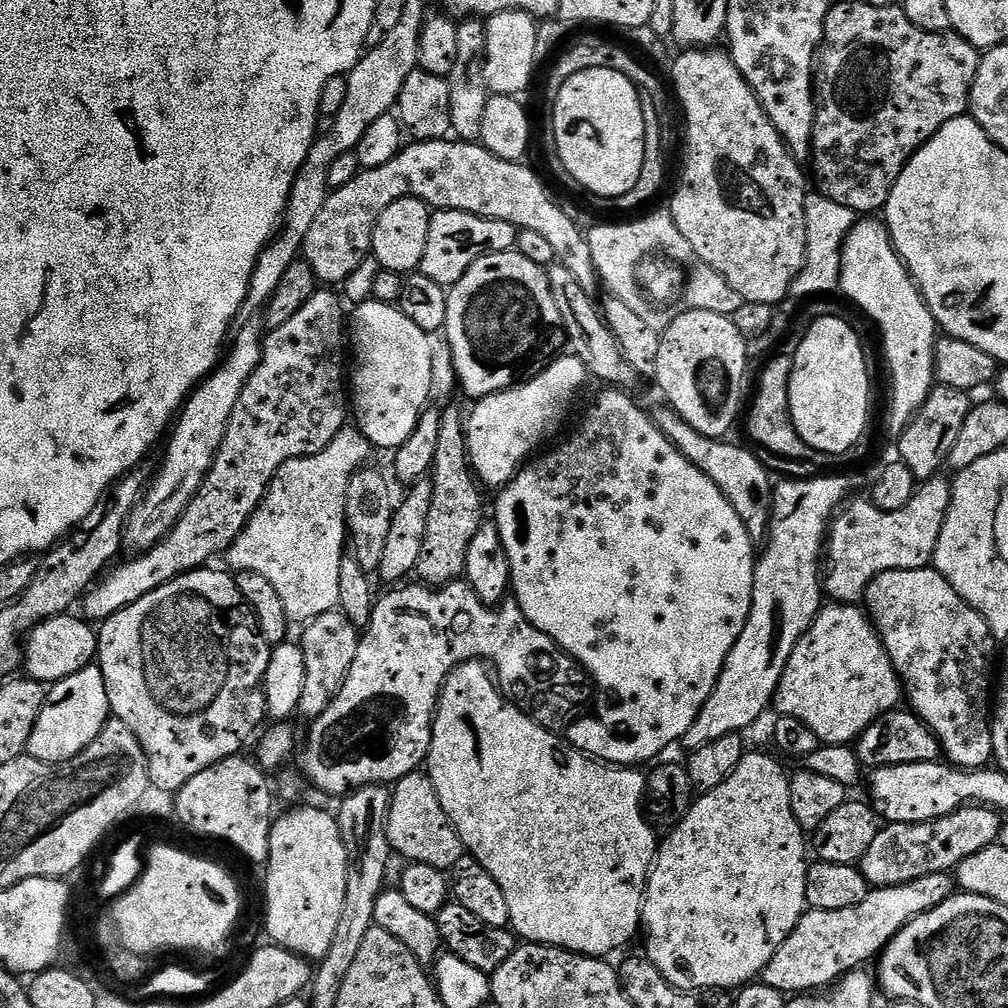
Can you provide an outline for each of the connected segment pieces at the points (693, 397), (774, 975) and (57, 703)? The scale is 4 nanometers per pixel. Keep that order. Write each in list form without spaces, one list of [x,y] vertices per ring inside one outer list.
[[[688,308],[684,310],[681,316],[673,315],[669,319],[666,327],[660,332],[660,345],[658,346],[658,370],[654,377],[654,383],[664,391],[664,396],[670,407],[688,423],[691,428],[698,430],[698,434],[702,434],[706,438],[714,438],[715,440],[725,439],[729,434],[728,431],[736,424],[736,419],[741,419],[742,409],[746,404],[746,396],[744,400],[744,379],[748,376],[748,365],[750,359],[747,354],[748,341],[744,339],[742,334],[738,334],[738,326],[734,326],[731,316],[723,316],[722,314],[714,314],[710,310],[698,310],[697,308]]]
[[[942,871],[926,874],[926,878],[918,878],[902,886],[872,888],[858,906],[846,906],[846,910],[813,908],[805,911],[790,938],[778,946],[778,954],[774,954],[765,966],[762,982],[785,994],[812,994],[827,989],[848,973],[867,965],[864,964],[867,960],[875,961],[896,937],[898,930],[918,918],[918,914],[926,914],[926,910],[942,906],[942,902],[949,900],[957,888],[955,879],[947,871]]]
[[[89,666],[78,670],[78,674],[70,674],[70,678],[60,680],[47,689],[42,706],[42,714],[38,714],[38,722],[30,734],[27,755],[47,764],[57,764],[73,760],[98,734],[110,719],[106,682],[102,670],[98,666]]]

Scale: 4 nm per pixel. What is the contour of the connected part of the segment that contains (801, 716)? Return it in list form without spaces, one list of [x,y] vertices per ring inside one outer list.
[[[832,602],[829,605],[829,608],[828,605],[821,607],[816,621],[804,631],[794,646],[776,687],[774,708],[777,708],[780,716],[798,718],[798,722],[810,726],[821,745],[851,745],[859,741],[860,735],[879,716],[886,715],[899,705],[896,703],[902,700],[902,685],[867,611],[856,604]]]

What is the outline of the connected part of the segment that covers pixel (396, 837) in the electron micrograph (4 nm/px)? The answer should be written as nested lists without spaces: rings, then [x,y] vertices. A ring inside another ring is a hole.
[[[417,770],[406,774],[396,781],[391,793],[392,801],[388,811],[388,841],[393,853],[397,857],[405,856],[405,861],[413,864],[425,864],[426,866],[451,870],[465,856],[466,849],[456,832],[456,828],[450,822],[446,810],[442,810],[442,802],[438,802],[438,790],[434,790],[434,782],[428,776],[427,771]]]

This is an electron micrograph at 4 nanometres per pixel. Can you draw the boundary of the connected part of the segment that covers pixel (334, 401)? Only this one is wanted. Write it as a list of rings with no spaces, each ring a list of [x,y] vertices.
[[[332,290],[316,291],[316,293],[313,294],[313,296],[310,298],[310,302],[306,302],[306,306],[302,306],[302,310],[298,310],[298,314],[294,314],[294,318],[290,318],[290,322],[285,322],[284,325],[271,329],[271,331],[267,333],[266,339],[264,341],[264,354],[262,358],[260,359],[260,365],[258,366],[258,370],[254,372],[254,374],[250,378],[250,382],[248,382],[246,386],[244,387],[244,389],[242,390],[242,394],[238,398],[238,406],[234,406],[234,414],[230,416],[230,422],[228,423],[228,433],[226,434],[226,438],[222,438],[222,446],[220,447],[220,449],[218,450],[218,454],[216,455],[216,463],[213,464],[212,468],[208,471],[208,476],[207,478],[205,478],[203,486],[200,487],[200,489],[198,490],[198,494],[196,495],[195,498],[192,499],[192,501],[190,502],[190,506],[186,506],[186,510],[182,514],[182,518],[180,519],[180,521],[178,521],[176,525],[171,530],[168,531],[167,536],[165,536],[164,539],[160,541],[160,543],[156,544],[148,552],[142,552],[142,553],[133,555],[131,558],[128,558],[128,561],[126,561],[125,564],[117,563],[115,566],[109,567],[107,571],[105,571],[103,575],[101,575],[99,579],[97,579],[96,583],[93,584],[92,587],[89,588],[88,591],[84,593],[82,597],[82,605],[84,604],[84,612],[82,611],[83,619],[89,622],[103,622],[106,620],[111,620],[113,618],[119,617],[118,614],[120,611],[123,610],[123,608],[129,607],[128,609],[131,609],[133,606],[136,606],[136,605],[131,606],[131,604],[136,604],[139,602],[139,600],[144,600],[144,599],[145,599],[144,601],[147,601],[149,599],[149,597],[147,598],[147,596],[150,595],[151,592],[152,592],[152,595],[159,593],[160,589],[163,588],[164,585],[170,583],[171,580],[177,580],[179,576],[185,576],[189,572],[196,571],[197,568],[205,567],[205,565],[207,565],[209,562],[212,562],[212,559],[214,559],[215,556],[223,557],[225,553],[227,553],[230,545],[234,543],[235,540],[238,539],[238,537],[242,534],[242,530],[248,524],[248,519],[250,519],[254,515],[254,513],[256,513],[256,511],[258,510],[258,506],[260,505],[260,503],[264,501],[265,496],[268,495],[268,488],[272,484],[272,479],[276,477],[276,475],[278,474],[278,470],[280,469],[280,467],[282,467],[282,465],[284,465],[286,462],[290,462],[291,460],[298,459],[298,457],[300,456],[313,456],[314,454],[318,454],[322,450],[326,450],[326,446],[330,446],[330,442],[334,442],[334,438],[337,436],[337,434],[340,433],[340,431],[342,431],[344,427],[349,423],[349,420],[350,420],[350,388],[349,388],[349,385],[346,383],[346,308],[344,312],[343,306],[340,305],[340,302],[342,303],[341,297],[339,295],[337,295],[336,297],[335,294],[332,292],[335,292],[335,291],[332,291]]]

